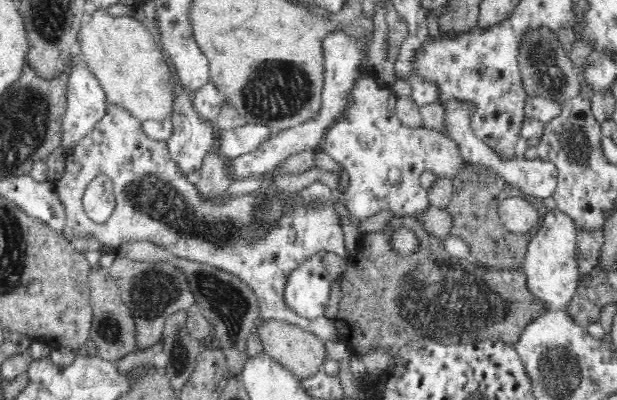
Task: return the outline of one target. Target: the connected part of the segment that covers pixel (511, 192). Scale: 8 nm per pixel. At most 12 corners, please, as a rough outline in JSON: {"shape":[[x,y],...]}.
{"shape":[[466,163],[452,199],[450,235],[486,270],[521,268],[532,234],[507,231],[506,198],[523,194]]}

